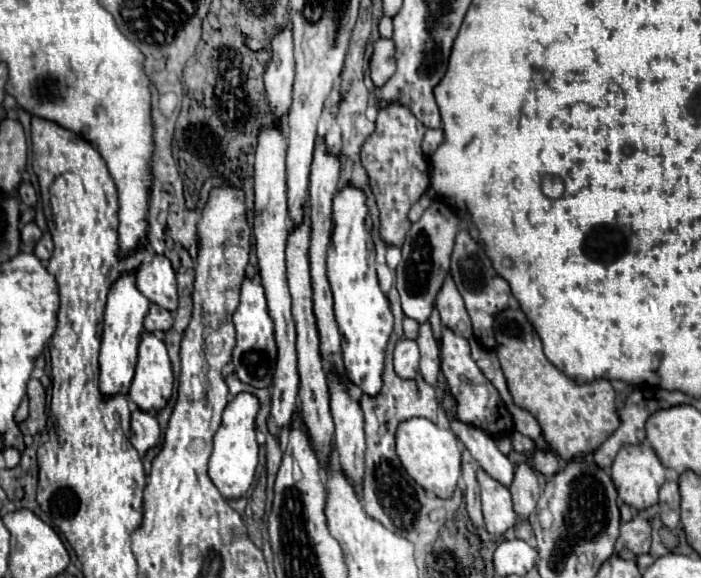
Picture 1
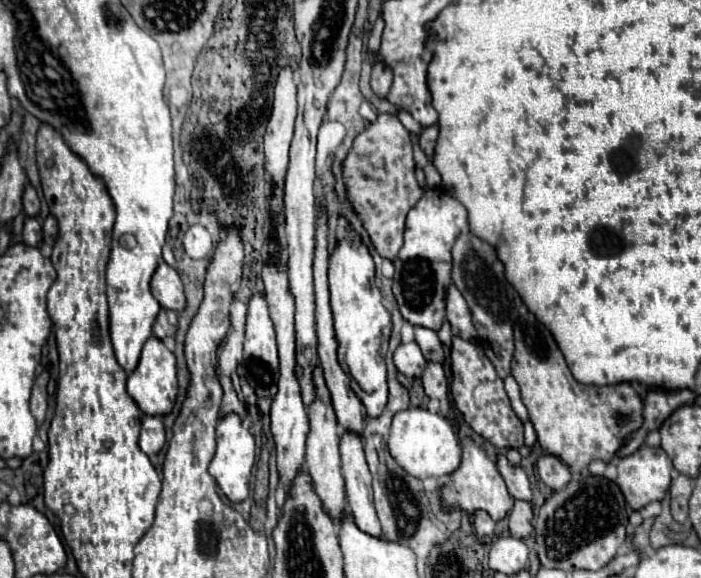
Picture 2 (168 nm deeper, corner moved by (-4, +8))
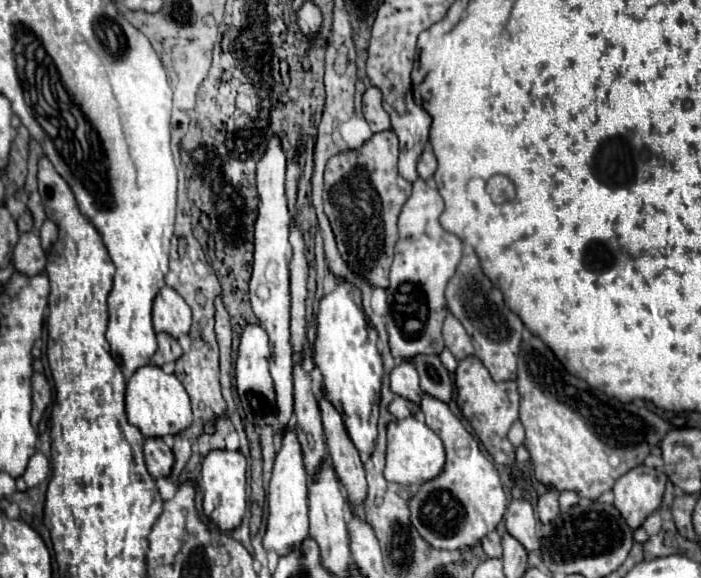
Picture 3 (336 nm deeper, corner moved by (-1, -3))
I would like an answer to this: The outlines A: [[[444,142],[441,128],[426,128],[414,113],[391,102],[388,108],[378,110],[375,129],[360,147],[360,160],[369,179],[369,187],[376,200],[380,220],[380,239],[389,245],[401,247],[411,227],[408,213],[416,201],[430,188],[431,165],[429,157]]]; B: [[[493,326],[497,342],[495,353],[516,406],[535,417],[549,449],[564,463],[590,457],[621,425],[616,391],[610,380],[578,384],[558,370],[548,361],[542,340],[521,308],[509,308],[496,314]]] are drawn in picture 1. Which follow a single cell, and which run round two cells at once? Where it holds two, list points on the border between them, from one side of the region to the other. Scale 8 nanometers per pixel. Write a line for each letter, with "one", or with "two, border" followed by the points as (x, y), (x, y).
A: two, border (427, 128), (421, 139), (420, 147), (421, 151), (428, 158)
B: one

